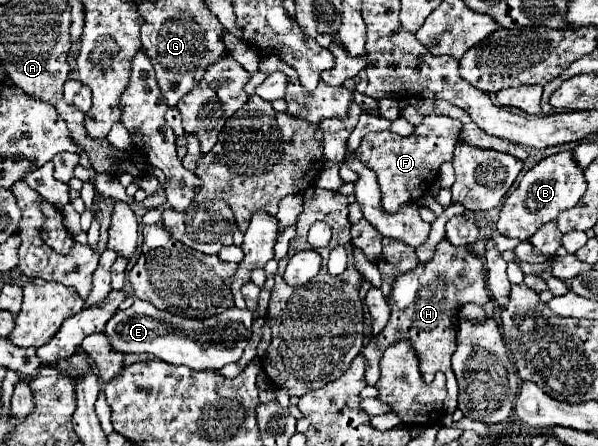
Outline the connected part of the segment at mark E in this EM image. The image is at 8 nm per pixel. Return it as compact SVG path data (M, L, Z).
M136 299L130 309L126 309L126 311L118 309L112 315L112 319L104 327L104 335L108 337L110 347L118 353L124 353L124 355L154 355L170 365L186 365L190 369L222 369L224 365L234 363L242 357L246 341L252 337L252 331L250 331L252 319L254 319L254 311L236 309L236 307L228 309L226 313L220 313L218 317L184 319L184 317L176 317L166 311L160 311L154 305L150 305L148 301Z

